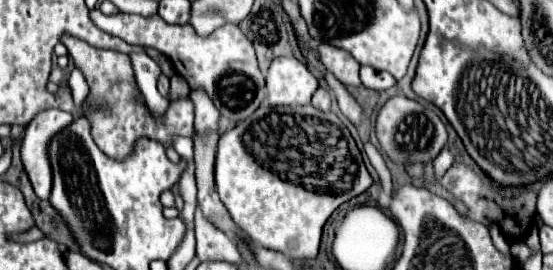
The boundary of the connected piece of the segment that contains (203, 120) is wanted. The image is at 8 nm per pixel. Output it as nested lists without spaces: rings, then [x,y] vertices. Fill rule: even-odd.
[[[192,89],[190,91],[190,101],[194,103],[194,127],[198,133],[204,133],[206,129],[218,131],[218,117],[220,113],[212,105],[210,97],[202,89]]]

